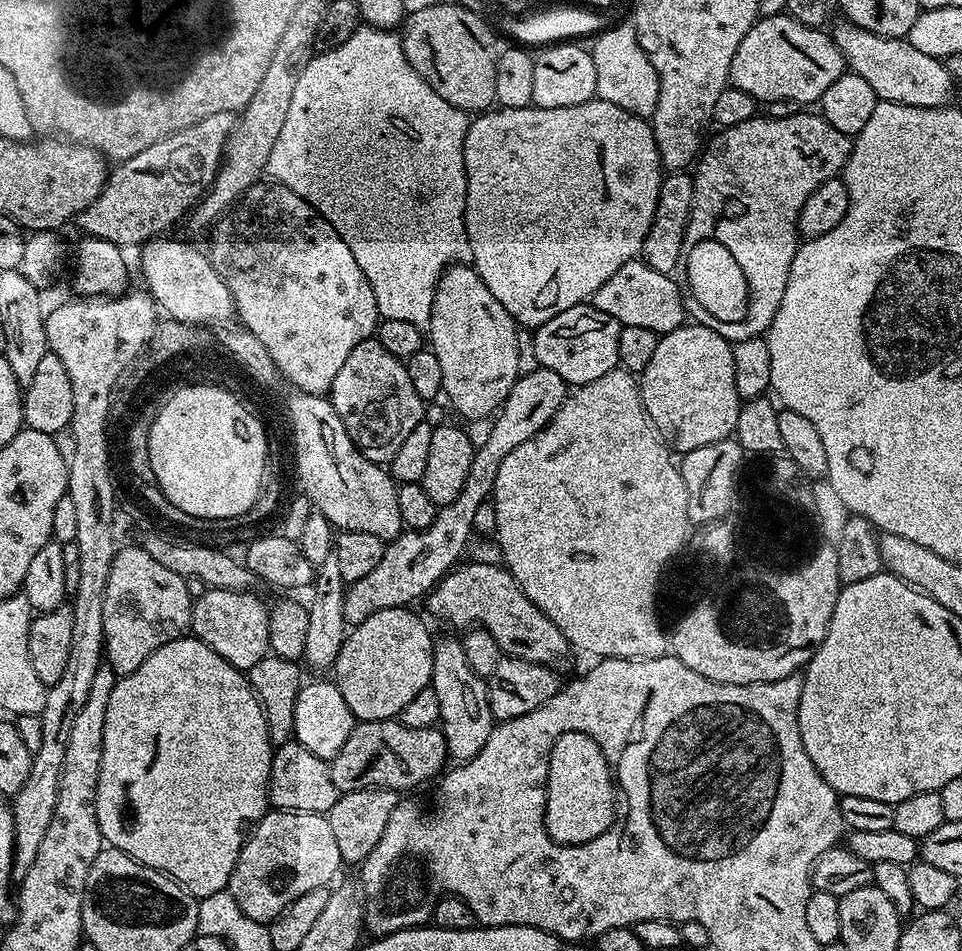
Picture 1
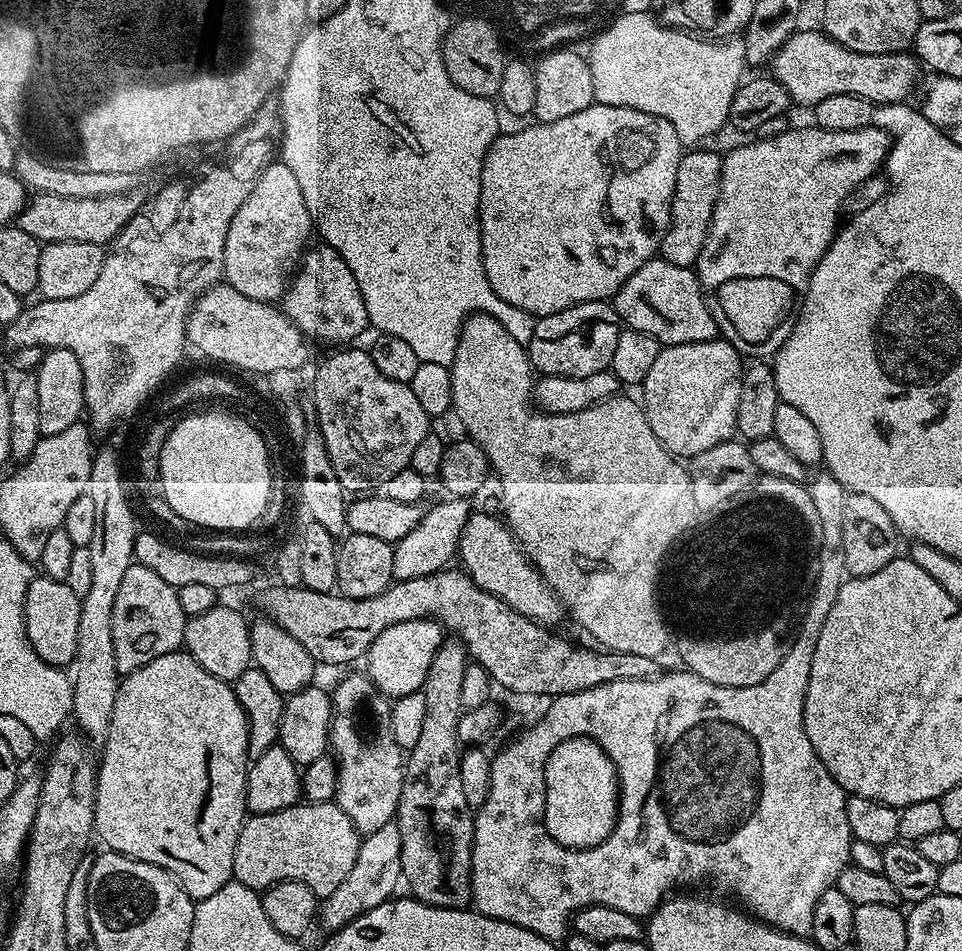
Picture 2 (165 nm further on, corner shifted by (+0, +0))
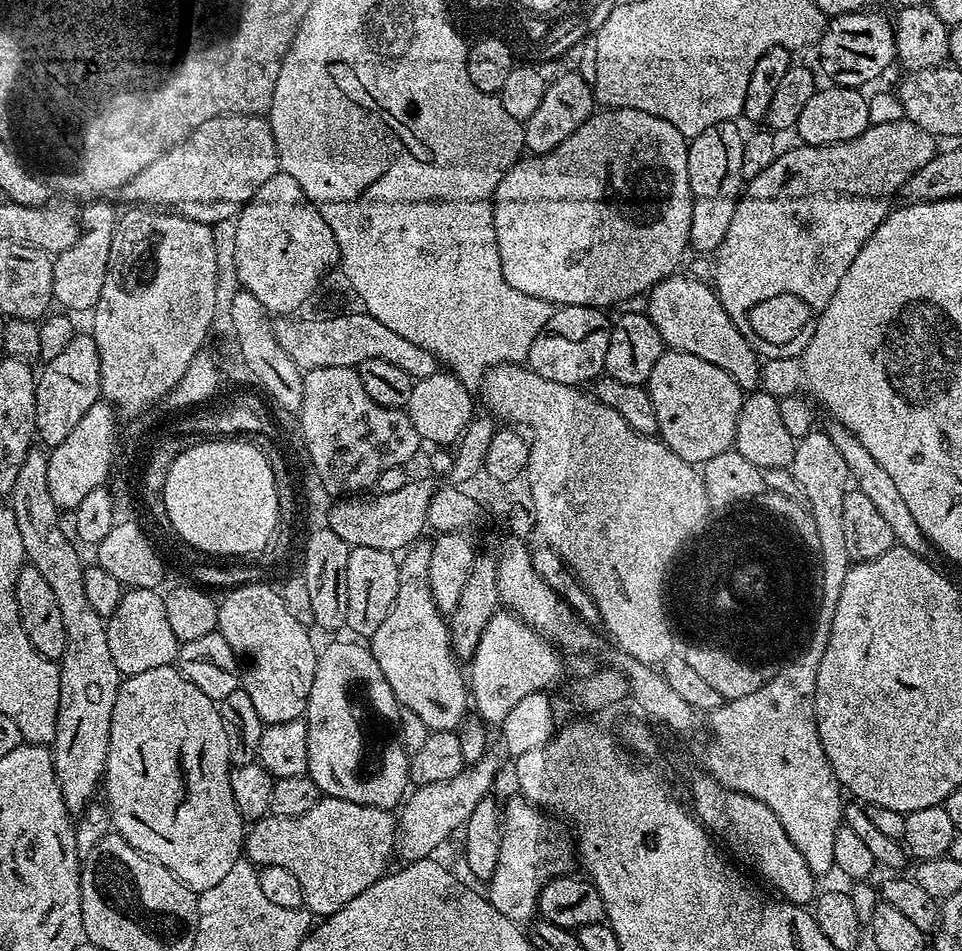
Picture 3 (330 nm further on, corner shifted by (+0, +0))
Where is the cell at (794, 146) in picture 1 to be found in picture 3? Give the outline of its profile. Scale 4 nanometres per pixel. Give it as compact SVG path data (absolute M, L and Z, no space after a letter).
M903 118L894 122L869 124L866 131L858 134L858 138L850 138L846 142L837 144L801 143L800 148L792 148L789 152L781 151L773 158L773 162L766 167L766 170L743 185L740 201L736 203L734 216L730 218L730 228L726 230L726 236L722 238L719 248L714 253L714 259L716 259L714 287L726 314L730 314L734 326L738 326L742 338L746 338L746 342L750 342L750 346L756 351L757 356L773 361L789 360L791 356L800 355L801 350L810 342L816 329L816 323L820 321L820 316L826 310L834 290L838 290L838 282L842 282L842 274L846 274L846 270L850 268L850 262L854 262L858 250L862 250L862 246L872 237L877 226L888 217L890 205L893 203L893 201L891 202L892 195L896 196L911 175L930 162L932 156L938 152L936 144L938 144L937 137L926 134L926 130L914 126L909 120Z

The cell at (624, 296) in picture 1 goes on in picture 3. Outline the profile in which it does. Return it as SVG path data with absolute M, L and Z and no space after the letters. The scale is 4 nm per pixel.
M673 274L658 282L647 293L646 315L654 322L654 330L671 351L694 354L694 358L706 358L714 362L718 370L726 370L742 390L752 390L762 380L762 360L756 351L742 338L738 326L726 314L720 297L711 283L703 284L692 276Z

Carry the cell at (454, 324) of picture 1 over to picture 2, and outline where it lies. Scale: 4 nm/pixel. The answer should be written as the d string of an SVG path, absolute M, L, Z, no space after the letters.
M473 314L464 321L464 326L460 329L460 341L456 347L454 362L452 363L450 371L452 376L451 411L453 413L457 412L457 414L460 415L460 420L464 423L465 430L468 431L465 433L485 452L488 456L488 462L495 479L496 476L500 479L500 496L504 499L503 519L506 521L509 530L514 534L514 538L519 542L521 550L524 551L528 559L532 561L532 565L544 575L544 581L556 591L556 596L563 602L567 615L569 617L573 616L573 618L600 643L597 645L599 645L601 649L609 652L625 652L626 654L646 654L647 656L660 658L663 657L664 647L666 647L667 644L672 644L673 650L680 652L681 658L684 659L683 667L687 669L687 671L698 674L698 678L706 678L706 682L714 682L718 686L726 686L727 688L758 686L758 682L762 682L762 678L770 678L770 674L774 674L777 665L780 664L781 659L788 652L791 641L795 640L797 632L800 631L800 623L806 614L808 603L814 590L814 582L818 578L818 562L820 561L820 547L822 546L822 526L818 522L817 515L813 516L813 518L809 518L805 513L800 512L800 509L796 508L794 504L789 504L788 500L761 491L761 483L758 479L752 481L751 486L743 491L742 496L739 496L739 494L736 495L736 516L732 516L732 524L728 524L728 520L724 520L724 524L720 524L720 520L718 520L716 516L713 516L713 514L710 516L700 516L700 512L696 512L696 508L694 507L692 507L692 514L686 512L686 508L684 508L684 490L688 490L690 486L688 469L677 457L673 456L671 452L666 451L662 446L662 442L658 442L654 430L650 430L650 422L646 418L643 407L641 407L637 401L635 404L634 401L627 400L624 394L617 394L613 396L611 400L603 400L600 404L590 406L586 410L578 410L574 414L558 414L557 416L553 416L551 414L545 414L540 410L534 410L533 405L530 403L534 390L534 369L529 362L527 349L516 340L516 337L506 334L504 327L502 327L493 316Z

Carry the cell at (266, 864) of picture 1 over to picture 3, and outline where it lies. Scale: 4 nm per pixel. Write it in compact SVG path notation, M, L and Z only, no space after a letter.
M324 796L320 801L318 801L313 808L310 810L306 810L306 814L298 814L298 818L282 818L281 816L273 816L271 814L267 816L263 816L260 820L255 821L247 829L245 838L244 838L244 852L246 853L247 859L251 860L253 864L259 866L260 868L265 868L266 866L283 866L286 870L290 870L290 874L294 874L294 878L298 878L298 882L302 886L302 890L304 891L304 907L308 909L309 912L312 913L313 917L316 918L327 918L335 914L338 910L342 910L342 906L346 906L346 902L350 902L354 898L358 898L358 894L362 894L362 890L366 890L370 886L374 886L374 882L378 882L381 876L385 875L389 871L390 865L388 863L391 862L392 856L394 860L394 853L398 848L398 820L395 815L389 809L386 808L375 808L374 806L366 806L365 804L359 804L358 802L350 802L349 800L343 800L342 798L334 798L333 796Z

